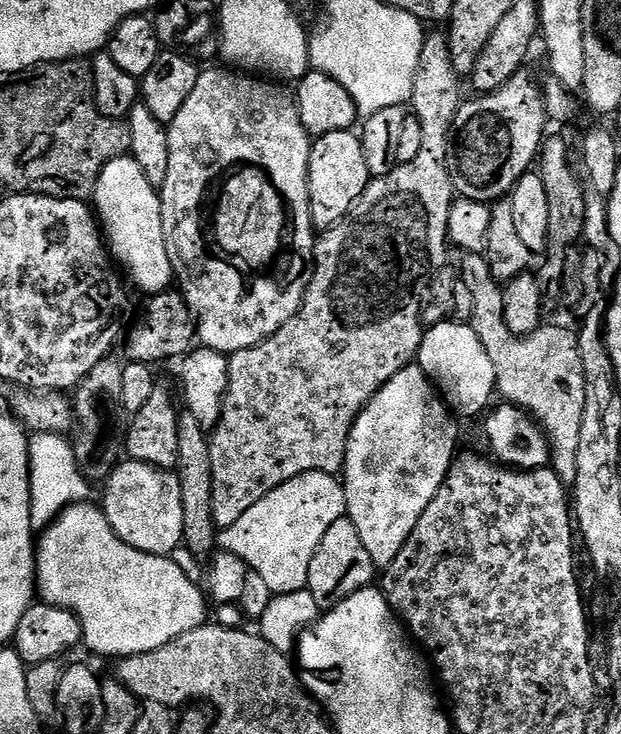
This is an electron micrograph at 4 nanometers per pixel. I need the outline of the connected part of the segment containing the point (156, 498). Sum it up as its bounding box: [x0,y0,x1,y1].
[103,458,183,556]

